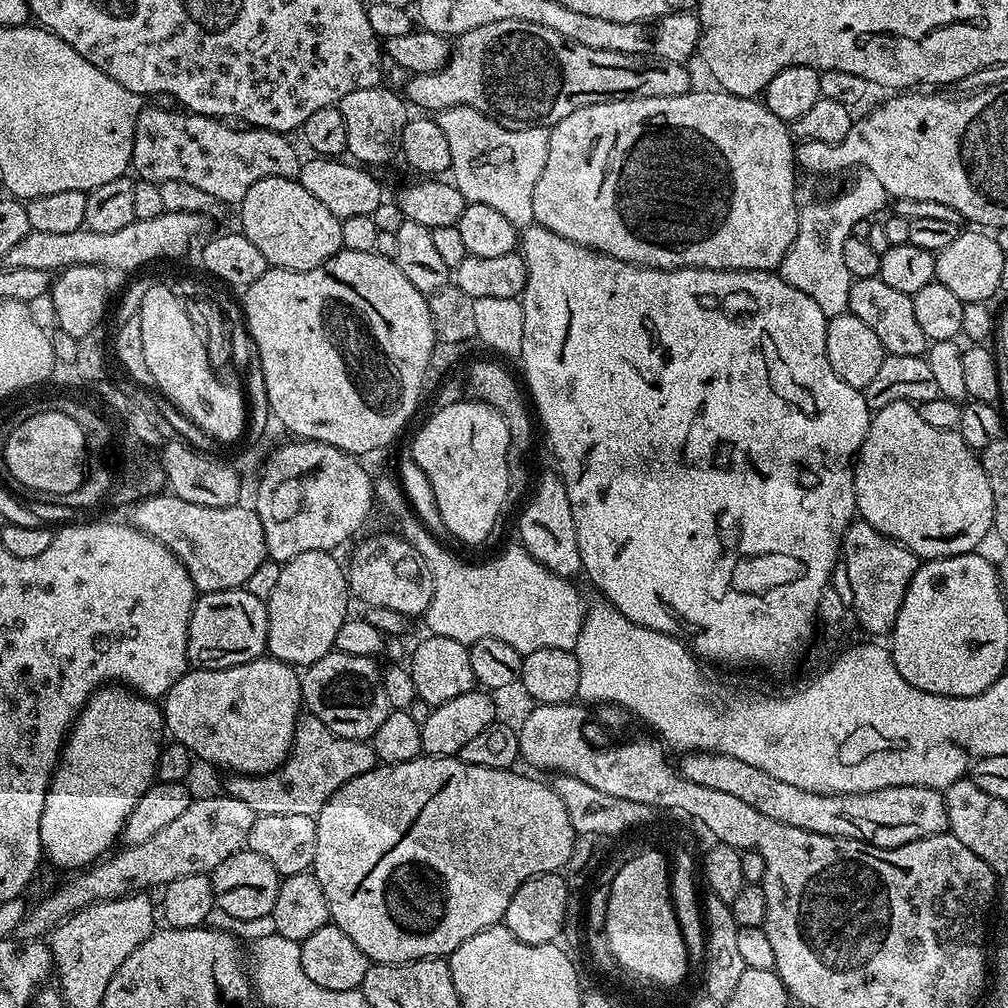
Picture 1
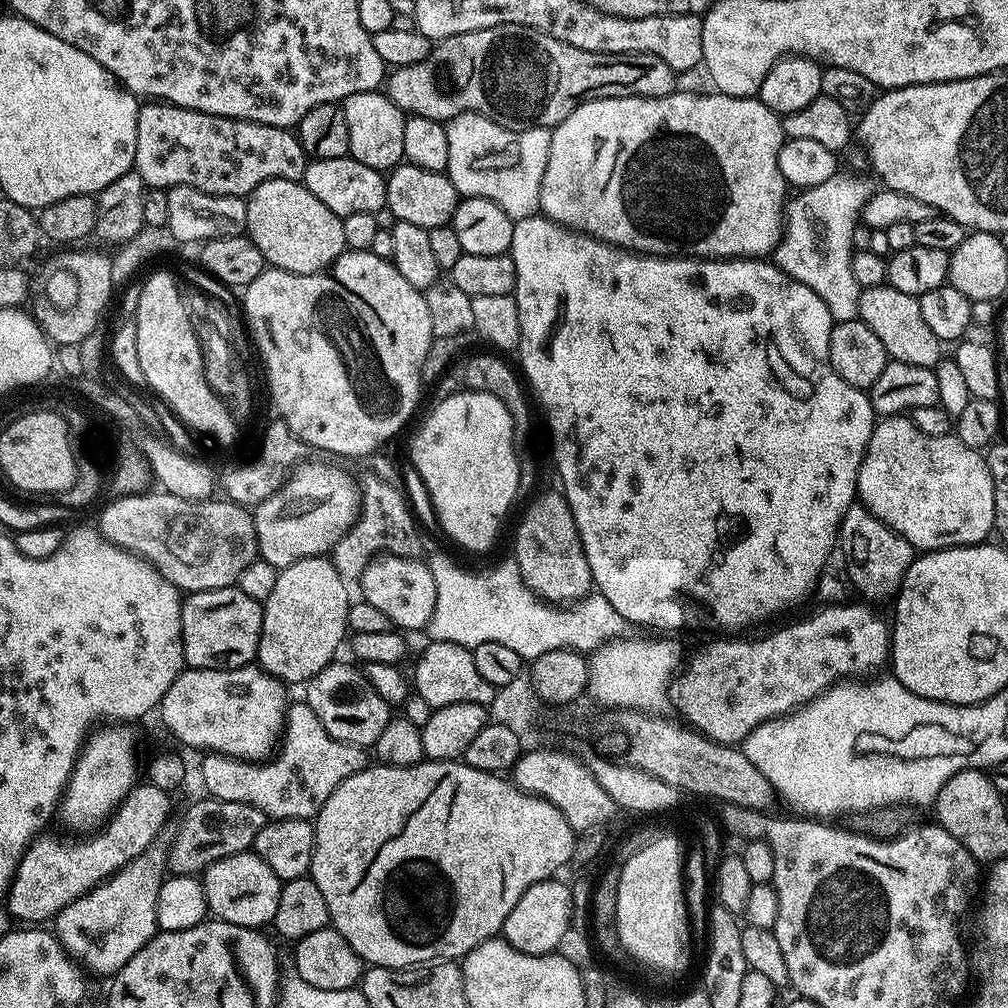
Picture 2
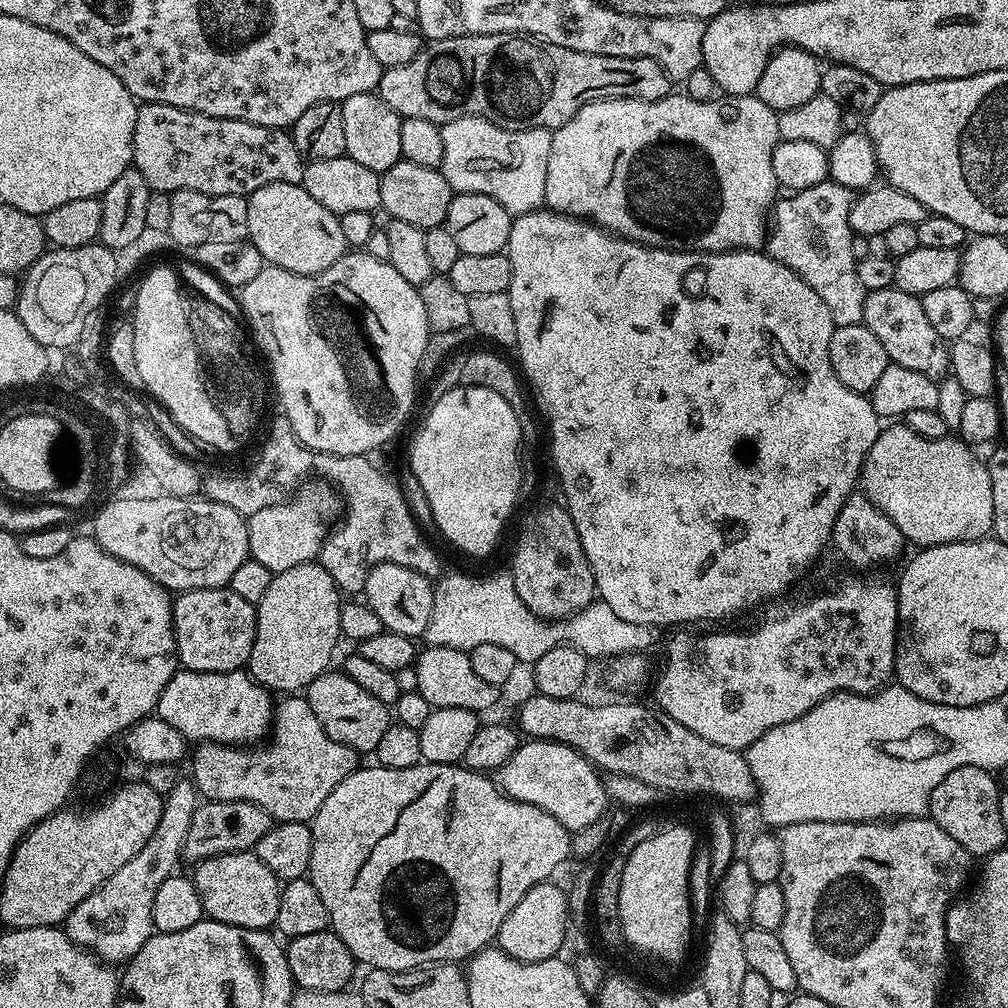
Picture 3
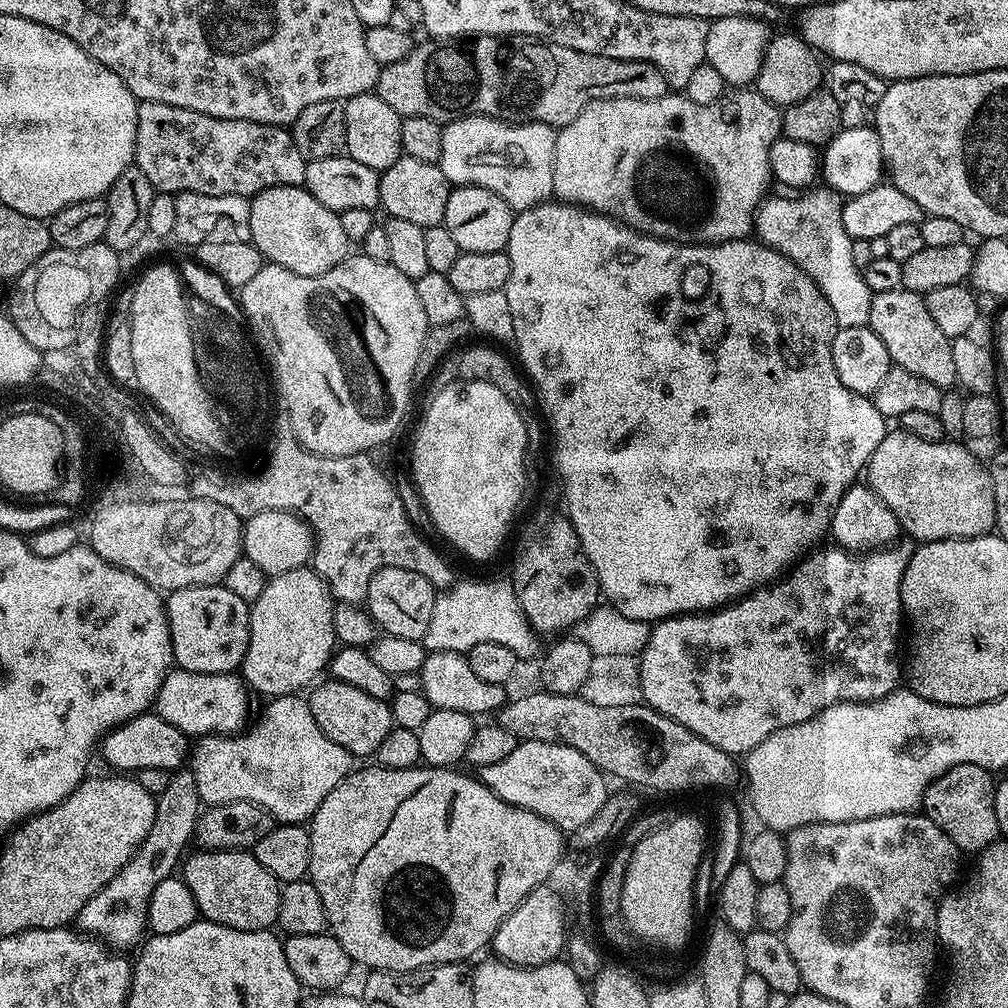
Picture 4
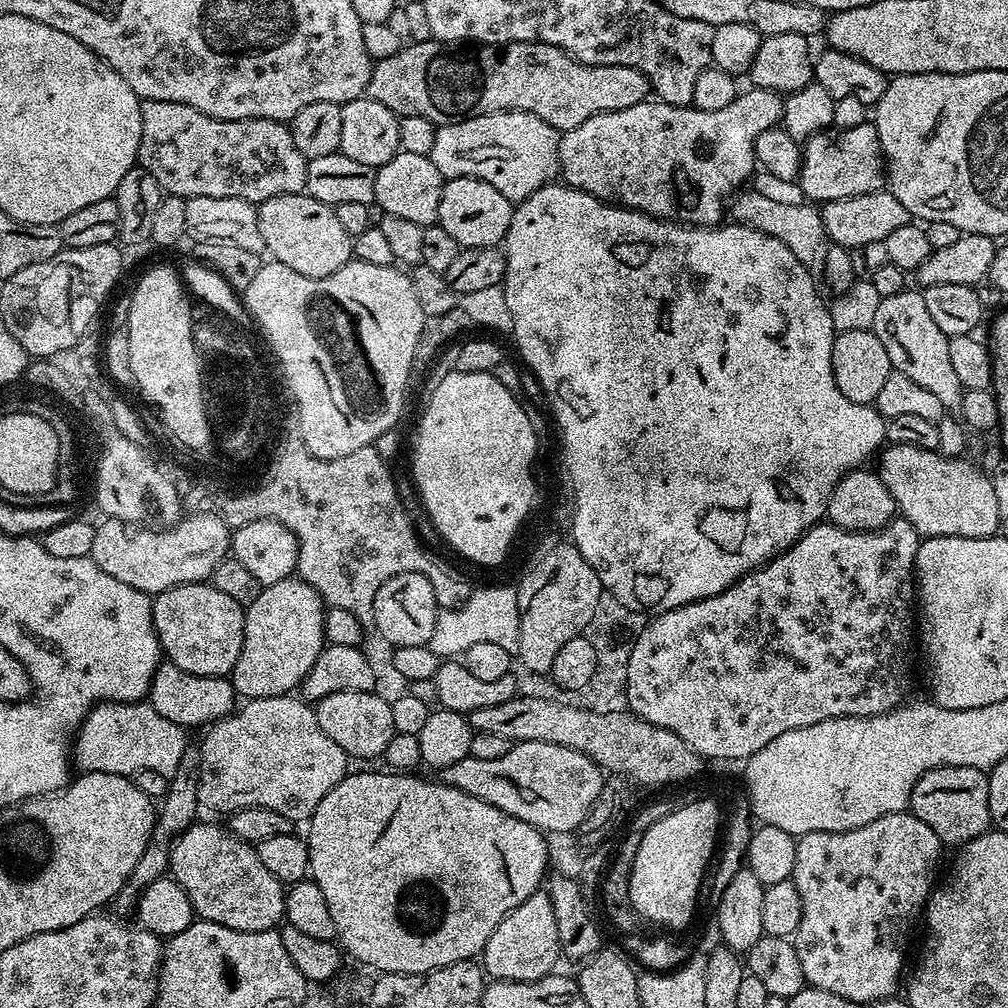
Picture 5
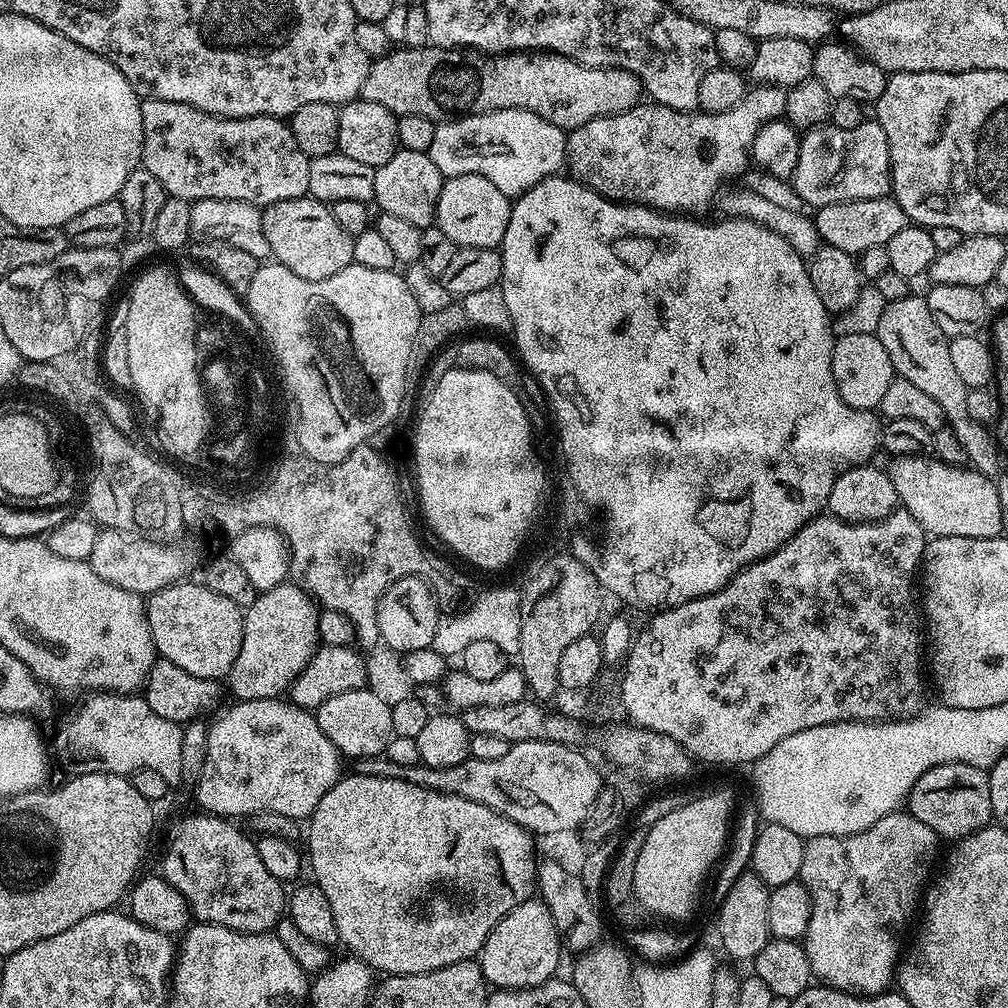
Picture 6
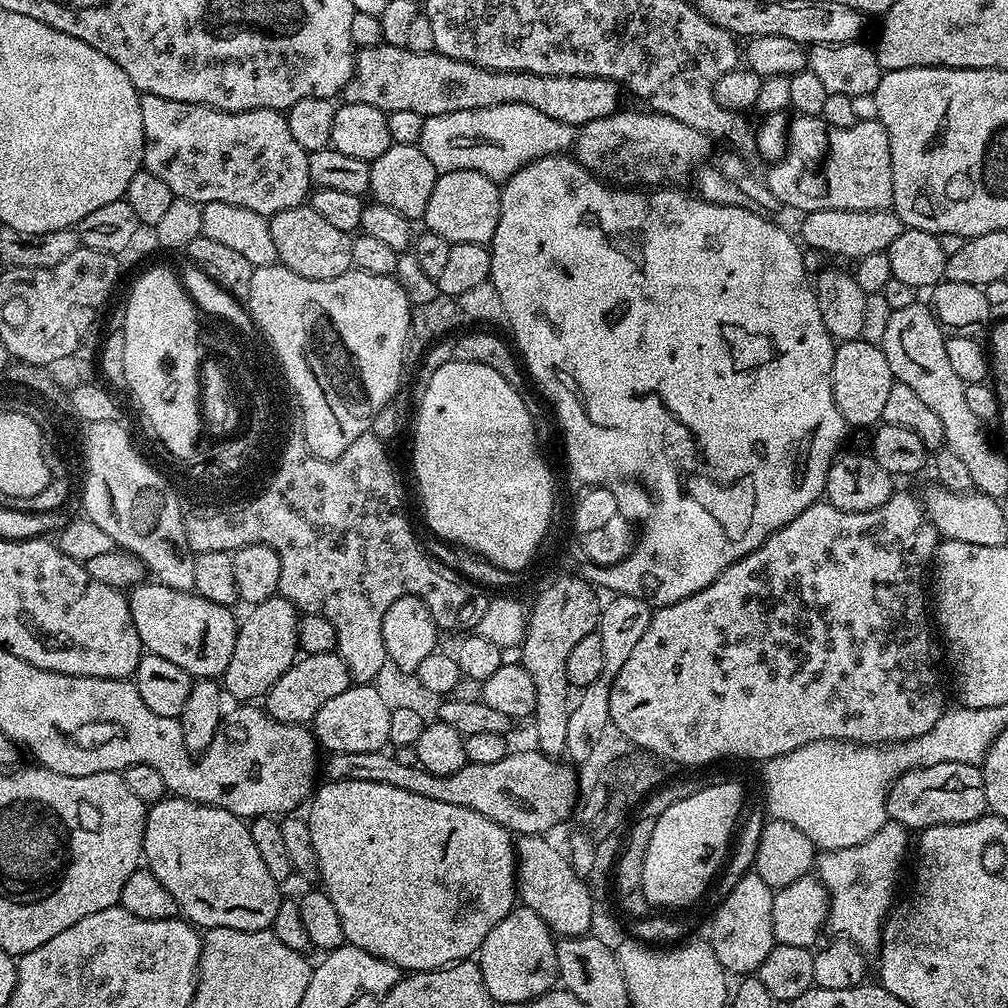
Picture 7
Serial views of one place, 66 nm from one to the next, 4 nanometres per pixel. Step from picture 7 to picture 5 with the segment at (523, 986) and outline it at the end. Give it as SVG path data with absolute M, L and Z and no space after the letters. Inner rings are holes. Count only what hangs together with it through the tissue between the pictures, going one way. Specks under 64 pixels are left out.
M538 890L522 902L502 922L498 922L498 930L490 934L490 942L486 942L482 953L482 967L493 981L513 980L514 982L534 982L549 975L561 959L558 924L555 921L554 907L547 891Z

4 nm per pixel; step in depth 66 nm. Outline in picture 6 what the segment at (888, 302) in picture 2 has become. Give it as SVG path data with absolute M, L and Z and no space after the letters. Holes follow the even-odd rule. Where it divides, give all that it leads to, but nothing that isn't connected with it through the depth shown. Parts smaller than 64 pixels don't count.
M910 294L906 298L898 298L898 302L890 302L886 310L882 310L882 318L878 321L875 335L882 342L882 346L886 346L886 354L890 354L893 373L906 378L906 382L919 386L929 398L938 402L938 406L942 406L947 427L952 429L954 438L962 442L968 464L983 476L995 477L1002 468L1002 453L995 435L985 425L976 424L970 418L966 407L966 394L969 389L956 372L950 359L950 338L940 329L938 322L934 322L934 314L930 314L927 299L923 295Z

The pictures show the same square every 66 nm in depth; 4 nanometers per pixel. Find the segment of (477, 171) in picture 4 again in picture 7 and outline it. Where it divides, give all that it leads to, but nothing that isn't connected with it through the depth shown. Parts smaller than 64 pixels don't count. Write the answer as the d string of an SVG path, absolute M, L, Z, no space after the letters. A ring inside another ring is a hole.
M495 104L489 108L474 110L458 110L454 114L438 114L425 119L422 126L422 138L418 147L430 158L440 172L454 170L478 170L491 180L503 182L510 179L514 173L522 170L535 160L544 156L559 156L567 153L575 145L577 129L566 122L558 122L558 118L550 118L542 110L525 104Z

